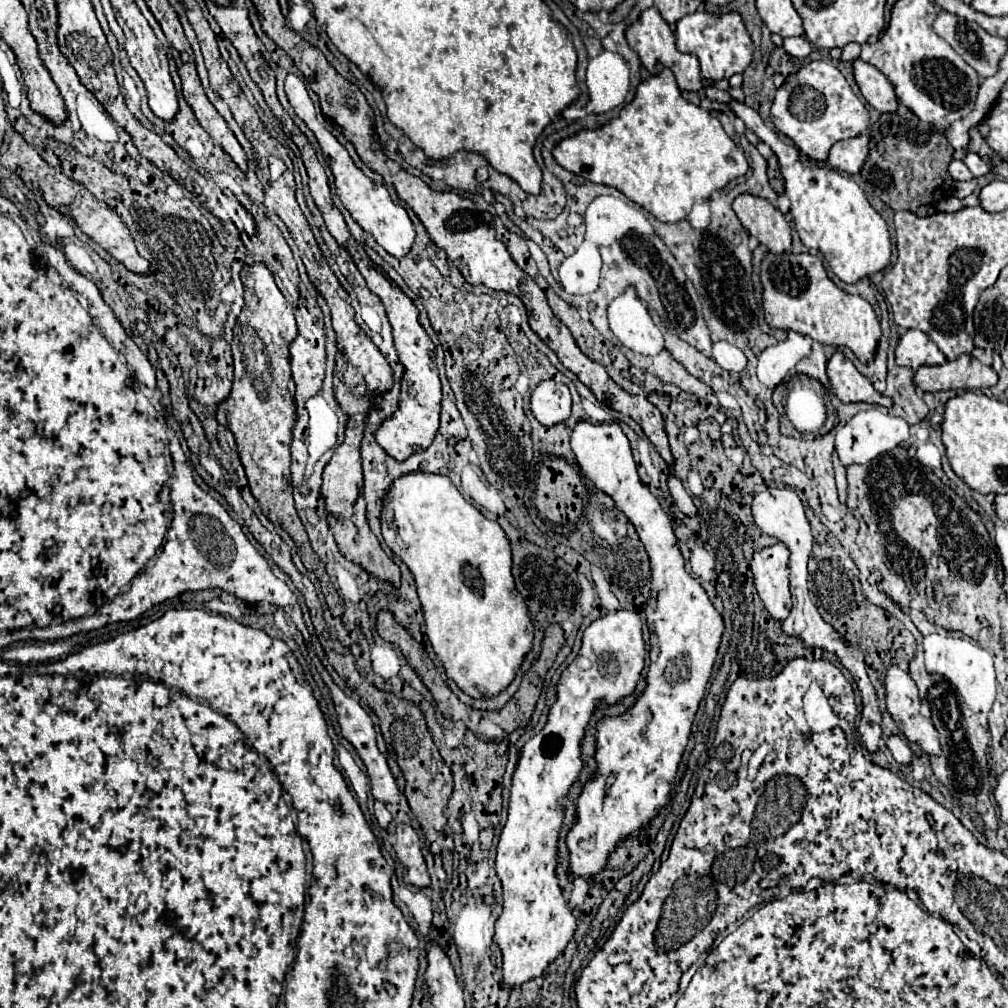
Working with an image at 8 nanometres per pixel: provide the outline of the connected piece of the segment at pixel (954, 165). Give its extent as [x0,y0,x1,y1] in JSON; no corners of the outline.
[950,161,974,181]

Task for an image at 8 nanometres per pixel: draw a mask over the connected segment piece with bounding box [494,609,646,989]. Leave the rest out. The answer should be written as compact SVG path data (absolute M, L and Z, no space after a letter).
M620 609L592 621L584 631L578 657L560 677L558 699L550 709L546 727L534 735L520 753L512 779L508 821L502 829L496 853L496 873L504 893L494 943L502 951L504 983L510 989L540 977L574 937L576 917L566 905L556 877L558 833L566 815L558 799L568 795L584 767L580 745L592 713L598 709L600 701L616 705L626 695L634 693L644 669L644 653L642 621L638 613Z

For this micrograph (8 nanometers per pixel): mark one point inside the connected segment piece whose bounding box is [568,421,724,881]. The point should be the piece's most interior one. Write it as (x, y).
(638, 754)

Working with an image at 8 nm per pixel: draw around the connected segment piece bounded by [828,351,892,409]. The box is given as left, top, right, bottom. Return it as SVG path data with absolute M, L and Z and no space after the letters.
M836 351L830 361L828 361L828 377L834 395L842 403L854 403L854 401L864 401L864 403L874 403L874 405L884 405L886 409L892 407L892 399L878 393L870 379L866 379L854 363L842 353Z

